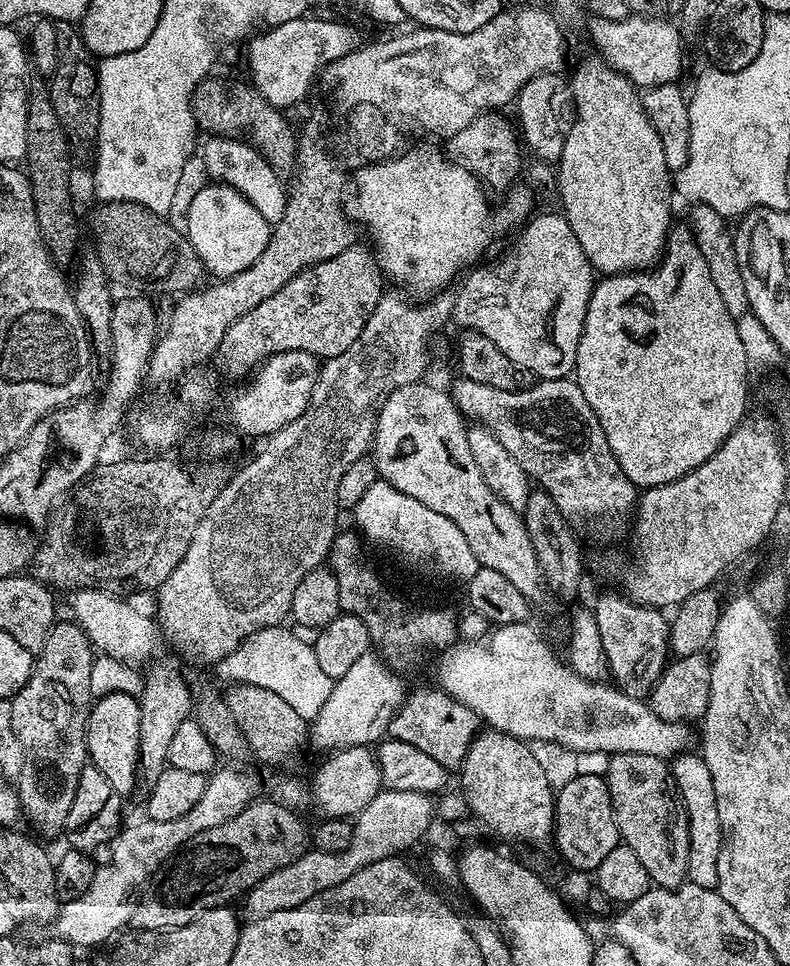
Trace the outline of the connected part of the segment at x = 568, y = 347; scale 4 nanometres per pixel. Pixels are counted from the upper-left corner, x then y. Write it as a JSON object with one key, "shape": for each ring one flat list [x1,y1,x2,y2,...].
{"shape":[[559,211,533,215,519,229,518,235,520,237,497,260,473,267,459,281,460,289,454,292,452,315,455,323,461,324,461,329,486,334,486,338,490,338,490,342,510,358,510,362,530,370,533,377,562,380,576,367,578,342,582,338,594,287,594,269,574,230,570,230,570,222]]}

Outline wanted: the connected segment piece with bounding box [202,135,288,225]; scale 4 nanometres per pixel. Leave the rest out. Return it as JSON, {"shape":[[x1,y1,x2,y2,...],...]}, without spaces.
{"shape":[[213,135,210,140,202,144,202,152,204,148,204,168,209,172,211,179,218,184,226,184,231,188,238,190,240,194,245,196,252,206,258,210,258,214,262,214,262,218,266,218,268,223,273,225,278,223,282,218,282,210,286,210,286,202,288,194,286,191,285,181,275,176,274,170,267,164,267,158,254,148,247,139,237,138,235,135]]}

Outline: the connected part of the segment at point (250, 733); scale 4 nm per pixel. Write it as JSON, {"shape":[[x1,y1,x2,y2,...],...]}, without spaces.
{"shape":[[233,683,228,690,222,701,244,736,245,745,256,751,258,759,280,764,290,759,303,746,304,740,306,744,310,736,309,721,304,720,285,699,256,685]]}

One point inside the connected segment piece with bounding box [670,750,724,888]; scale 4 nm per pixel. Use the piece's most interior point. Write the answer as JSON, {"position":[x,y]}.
{"position":[695,788]}

